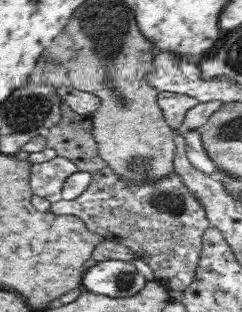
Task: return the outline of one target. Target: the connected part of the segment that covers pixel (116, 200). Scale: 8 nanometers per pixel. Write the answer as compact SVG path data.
M109 165L92 175L89 187L77 199L67 201L62 199L51 203L53 215L73 215L84 221L86 227L103 238L111 238L129 246L137 257L145 262L153 271L155 282L165 290L183 292L195 280L195 271L199 267L202 255L202 238L211 226L206 217L205 208L195 198L195 194L183 185L183 180L177 172L171 172L166 178L147 180L143 182L127 182L119 178Z

